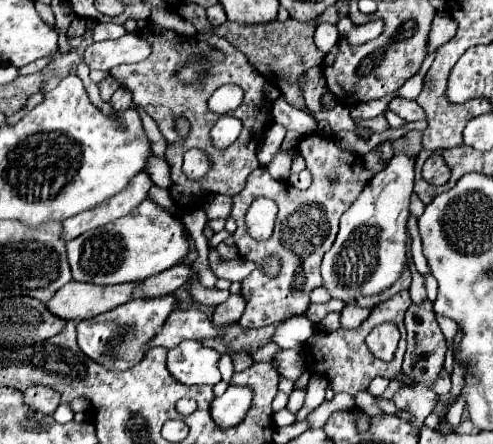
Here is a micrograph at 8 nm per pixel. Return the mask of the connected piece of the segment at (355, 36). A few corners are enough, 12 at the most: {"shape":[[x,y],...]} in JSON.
{"shape":[[348,17],[336,23],[350,47],[376,39],[384,21],[376,17],[354,25]]}

